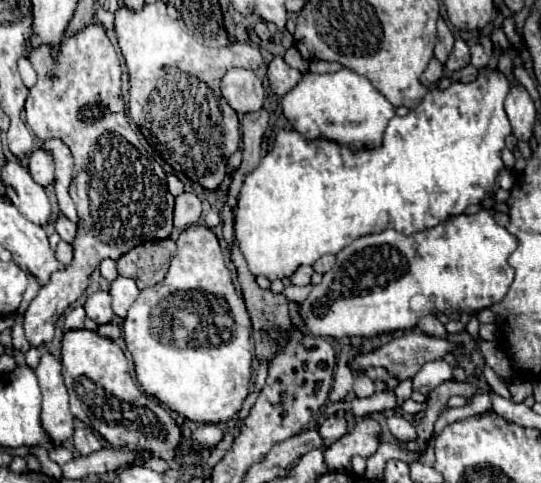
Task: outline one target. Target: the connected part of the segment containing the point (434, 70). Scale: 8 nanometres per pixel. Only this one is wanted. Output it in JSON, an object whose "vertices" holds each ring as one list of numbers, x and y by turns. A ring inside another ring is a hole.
{"vertices":[[432,57,430,63,428,63,428,67,426,67,426,71,424,71,422,77,420,77,422,85,426,85,426,87,434,87,434,85,440,81,442,71,444,71,444,65,442,65,436,57]]}

